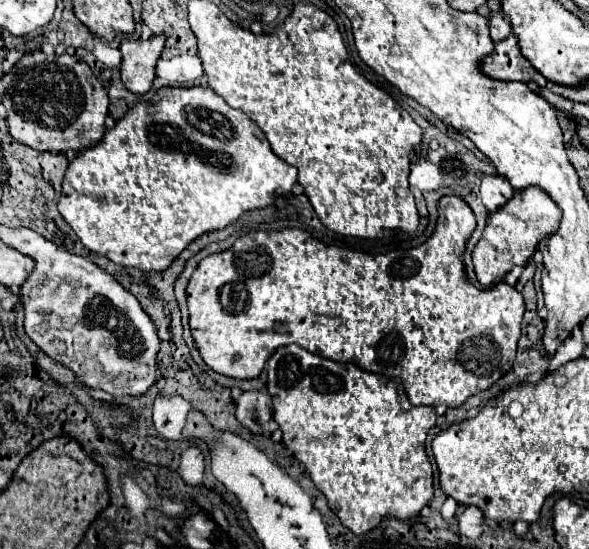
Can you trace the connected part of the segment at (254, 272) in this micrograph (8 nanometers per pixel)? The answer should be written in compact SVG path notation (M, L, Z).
M446 195L438 201L438 223L436 223L432 237L426 243L422 243L420 247L414 247L414 249L378 253L374 257L368 253L352 251L352 249L338 249L338 247L322 245L316 239L308 237L308 233L302 229L284 229L284 231L274 231L274 233L256 231L256 233L244 235L228 251L204 257L198 263L194 275L188 283L186 293L188 293L188 309L190 309L190 329L192 329L196 347L200 351L200 357L216 373L222 373L222 375L228 375L234 379L254 379L262 373L262 369L274 349L296 343L302 349L308 349L310 353L316 353L320 357L326 357L326 359L332 359L338 363L354 363L354 365L362 367L364 371L402 379L406 395L412 405L460 407L468 397L488 389L490 385L494 385L502 375L506 375L512 369L512 363L516 357L516 343L518 343L520 331L522 331L522 315L524 315L524 299L512 285L502 281L502 283L496 283L494 287L478 289L466 277L464 263L460 261L460 257L462 257L466 241L470 239L474 229L476 229L476 219L474 219L470 205L462 197Z

